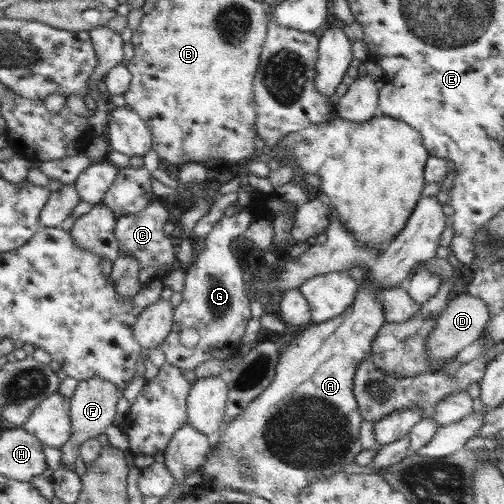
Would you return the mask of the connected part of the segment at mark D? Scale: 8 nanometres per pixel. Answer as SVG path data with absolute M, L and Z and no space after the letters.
M459 293L454 296L454 299L447 300L445 308L434 320L434 327L425 339L425 350L430 360L441 361L452 358L454 354L471 344L483 333L488 318L487 305L480 298L475 298L469 293Z

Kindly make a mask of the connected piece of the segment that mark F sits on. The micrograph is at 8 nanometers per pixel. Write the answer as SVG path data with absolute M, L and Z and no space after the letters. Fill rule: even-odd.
M95 377L86 381L80 381L71 401L70 415L74 426L74 434L71 436L70 442L60 449L62 451L61 462L63 462L63 465L75 469L75 462L80 457L80 447L91 439L97 439L100 434L104 434L109 426L114 425L120 397L120 388L107 379Z

